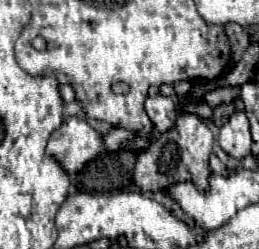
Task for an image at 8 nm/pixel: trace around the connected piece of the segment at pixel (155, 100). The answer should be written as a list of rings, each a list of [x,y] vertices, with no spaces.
[[[155,95],[145,99],[145,111],[157,131],[167,131],[177,119],[177,95]]]

